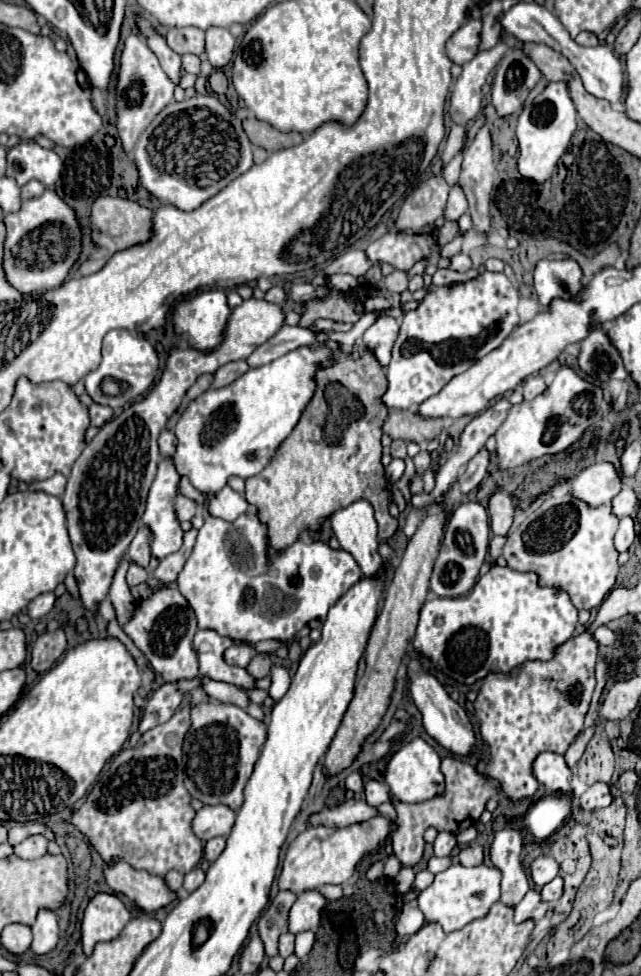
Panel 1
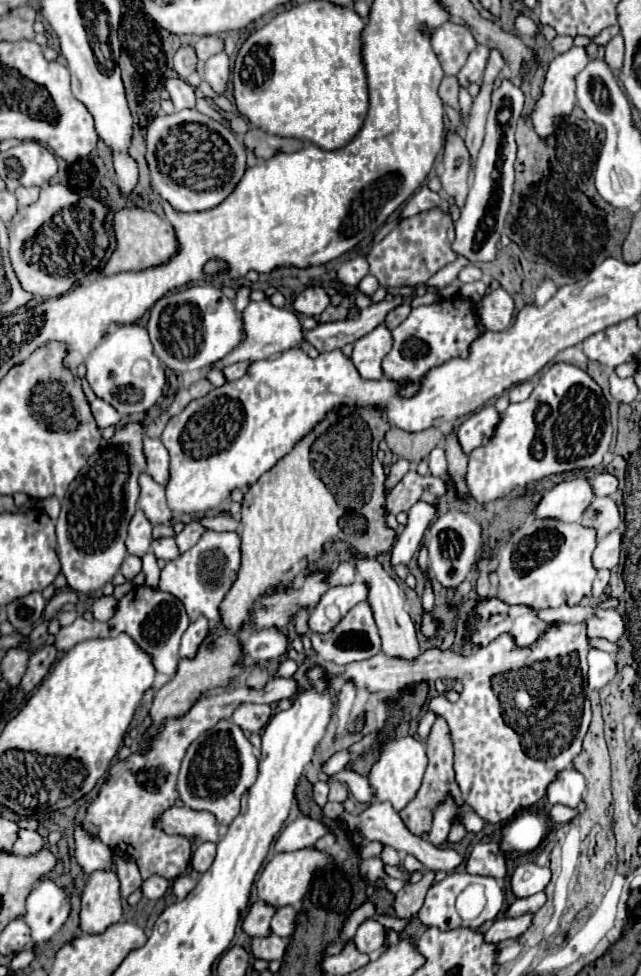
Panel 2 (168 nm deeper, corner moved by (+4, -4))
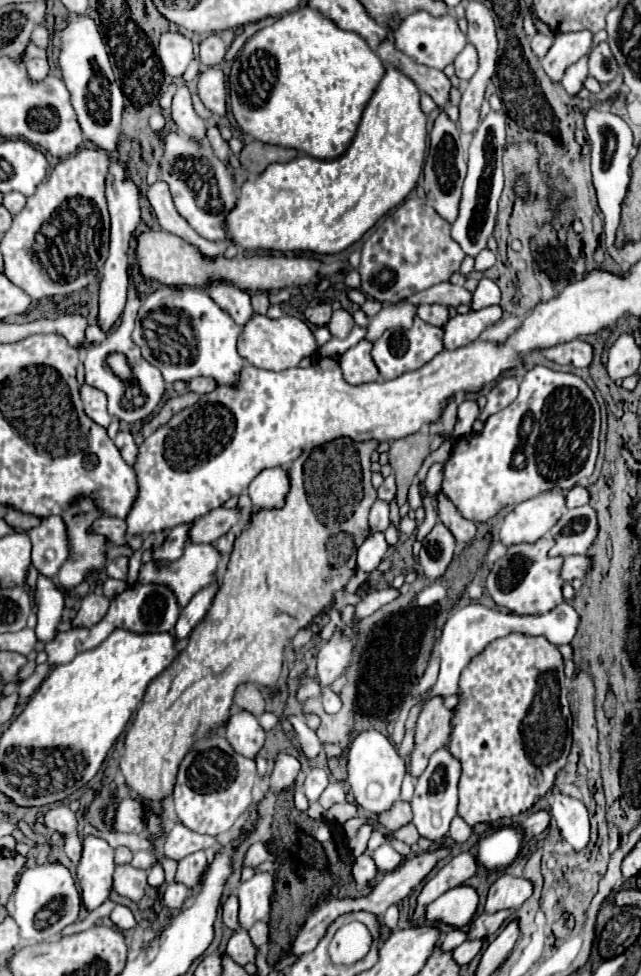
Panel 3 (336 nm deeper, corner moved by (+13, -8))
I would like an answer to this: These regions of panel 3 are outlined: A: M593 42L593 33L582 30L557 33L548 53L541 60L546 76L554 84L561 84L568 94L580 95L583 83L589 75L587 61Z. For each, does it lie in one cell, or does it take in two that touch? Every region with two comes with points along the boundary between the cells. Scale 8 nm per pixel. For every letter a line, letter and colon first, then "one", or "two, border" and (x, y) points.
A: two, border (588, 54), (584, 54), (565, 71), (561, 78), (561, 83)

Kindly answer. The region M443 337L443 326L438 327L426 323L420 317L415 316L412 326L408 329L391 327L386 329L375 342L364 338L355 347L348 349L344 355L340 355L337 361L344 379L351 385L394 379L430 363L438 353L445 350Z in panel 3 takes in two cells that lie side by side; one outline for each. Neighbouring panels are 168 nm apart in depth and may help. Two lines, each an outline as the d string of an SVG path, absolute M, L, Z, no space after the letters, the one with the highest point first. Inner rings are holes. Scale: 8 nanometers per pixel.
M418 316L414 317L412 326L408 329L403 327L386 329L380 338L373 342L371 352L372 360L378 368L378 372L380 372L381 380L401 377L404 373L420 369L426 363L430 363L438 353L445 350L443 337L443 326L438 327L437 325L426 323Z
M364 338L337 359L344 379L351 385L381 380L380 372L372 360L373 341Z

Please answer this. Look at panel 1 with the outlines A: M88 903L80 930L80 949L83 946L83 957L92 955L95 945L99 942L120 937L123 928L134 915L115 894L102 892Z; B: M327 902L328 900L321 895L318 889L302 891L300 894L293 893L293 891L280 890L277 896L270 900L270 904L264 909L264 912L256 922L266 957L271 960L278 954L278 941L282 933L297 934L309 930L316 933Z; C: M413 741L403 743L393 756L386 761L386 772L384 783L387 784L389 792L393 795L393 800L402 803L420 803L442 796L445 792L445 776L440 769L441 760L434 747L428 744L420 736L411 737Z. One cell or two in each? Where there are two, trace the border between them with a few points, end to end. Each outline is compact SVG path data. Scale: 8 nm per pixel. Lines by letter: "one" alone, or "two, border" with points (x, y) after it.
A: one
B: two, border (298, 894), (288, 913), (288, 931)
C: one

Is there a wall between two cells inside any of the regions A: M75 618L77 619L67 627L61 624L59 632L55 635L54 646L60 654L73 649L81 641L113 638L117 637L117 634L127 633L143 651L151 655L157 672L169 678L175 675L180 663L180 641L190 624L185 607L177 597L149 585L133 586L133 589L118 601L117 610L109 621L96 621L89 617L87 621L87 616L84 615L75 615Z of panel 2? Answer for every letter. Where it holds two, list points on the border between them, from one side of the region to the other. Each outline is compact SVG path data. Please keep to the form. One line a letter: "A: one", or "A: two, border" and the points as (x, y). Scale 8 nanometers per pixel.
A: one

